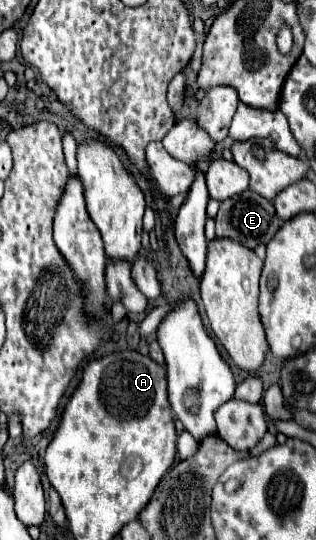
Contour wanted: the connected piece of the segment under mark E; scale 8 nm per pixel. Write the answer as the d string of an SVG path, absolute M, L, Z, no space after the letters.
M245 190L239 196L227 198L221 202L219 214L217 214L217 236L219 238L231 238L235 242L241 242L243 246L255 250L259 244L267 244L275 232L281 228L283 220L277 218L277 212L273 208L273 204L269 200L265 200L263 196Z

